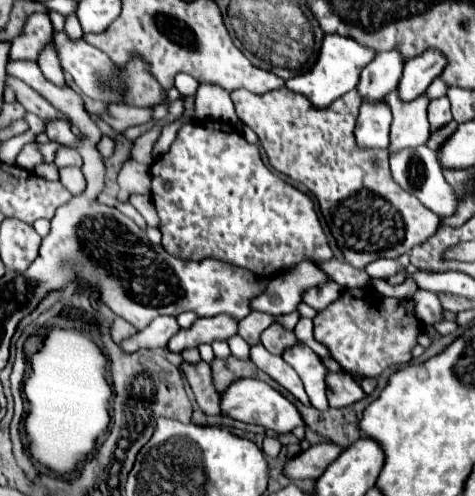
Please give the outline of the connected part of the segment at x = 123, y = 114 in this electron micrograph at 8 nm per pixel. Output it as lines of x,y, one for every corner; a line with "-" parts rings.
107,105
99,117
115,131
125,131
127,127
147,123
151,119
151,109
131,107
131,105

